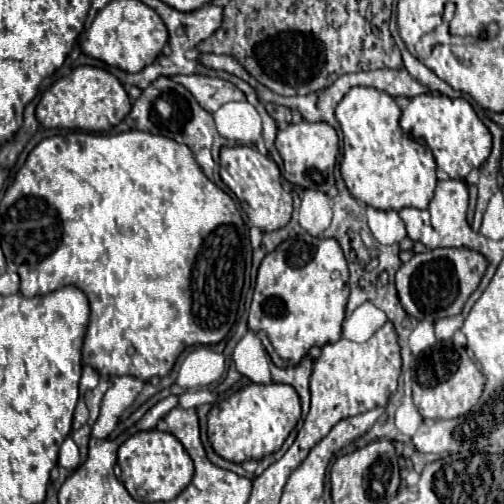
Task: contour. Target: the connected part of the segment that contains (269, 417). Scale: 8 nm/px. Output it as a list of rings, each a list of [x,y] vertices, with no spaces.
[[[281,383],[269,385],[247,385],[227,397],[225,401],[211,407],[209,419],[209,443],[217,455],[227,461],[243,463],[249,459],[261,459],[281,449],[289,433],[295,429],[301,417],[299,395],[293,387]]]

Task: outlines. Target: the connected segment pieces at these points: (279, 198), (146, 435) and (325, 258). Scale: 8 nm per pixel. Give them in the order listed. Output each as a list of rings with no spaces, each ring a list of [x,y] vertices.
[[[237,145],[237,147],[223,147],[219,155],[219,174],[228,188],[237,195],[241,209],[247,213],[251,225],[259,227],[261,231],[277,231],[289,223],[293,212],[293,198],[281,187],[281,171],[277,163],[257,149]]]
[[[157,429],[131,435],[119,447],[117,465],[121,467],[121,481],[127,487],[127,491],[135,499],[149,503],[175,499],[191,483],[193,477],[193,461],[183,449],[181,441],[171,433],[163,433]]]
[[[303,235],[303,237],[291,237],[287,241],[283,241],[275,251],[271,251],[261,267],[259,267],[259,273],[257,273],[257,285],[255,285],[255,291],[253,291],[253,299],[251,299],[251,309],[249,309],[249,329],[255,331],[255,335],[259,335],[263,347],[267,349],[271,361],[277,365],[277,367],[295,367],[307,353],[311,347],[323,347],[327,343],[335,343],[341,339],[341,323],[343,323],[343,317],[345,317],[345,305],[350,294],[349,285],[349,269],[347,269],[347,261],[345,261],[345,255],[339,247],[339,243],[335,239],[321,239],[321,237],[311,237],[311,235]]]

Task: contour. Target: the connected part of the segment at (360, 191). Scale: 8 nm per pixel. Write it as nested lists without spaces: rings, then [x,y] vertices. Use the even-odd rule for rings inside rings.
[[[353,87],[341,103],[335,107],[335,117],[343,131],[343,159],[341,159],[341,177],[349,189],[349,193],[363,201],[369,207],[381,209],[381,211],[399,211],[403,207],[415,207],[415,209],[427,209],[429,201],[433,199],[433,191],[437,185],[435,175],[435,159],[429,147],[425,147],[421,141],[409,139],[403,129],[399,127],[401,109],[395,103],[395,99],[379,89],[373,87]]]

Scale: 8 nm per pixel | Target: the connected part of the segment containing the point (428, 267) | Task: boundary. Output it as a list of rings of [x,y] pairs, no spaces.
[[[431,249],[425,253],[413,255],[407,263],[399,267],[395,273],[395,289],[399,295],[399,301],[403,303],[403,309],[407,315],[421,319],[443,319],[451,315],[459,315],[469,295],[479,287],[479,281],[487,269],[487,261],[481,253],[471,249]]]

